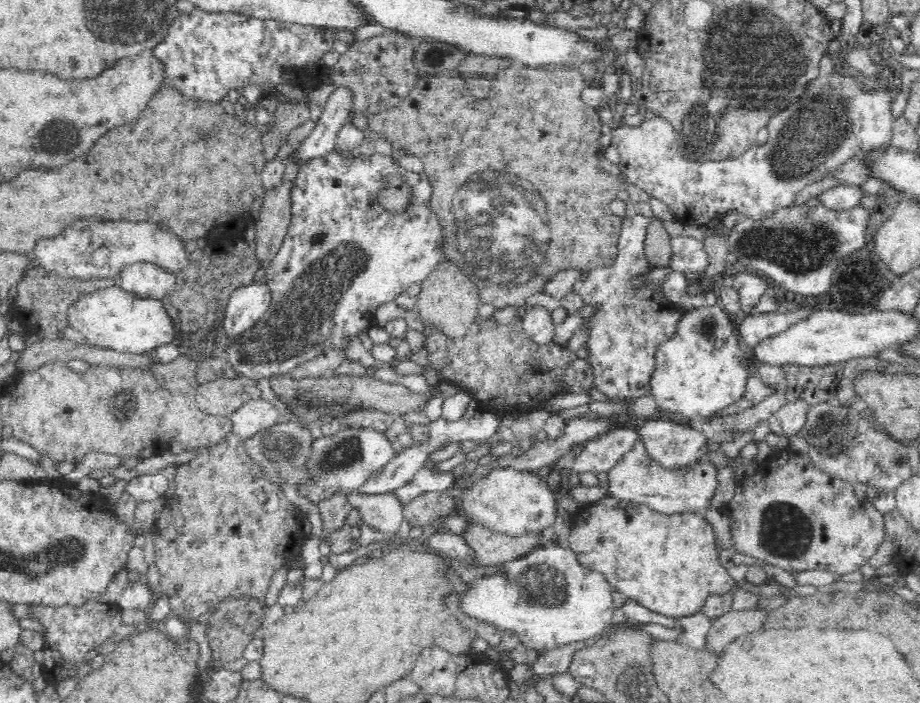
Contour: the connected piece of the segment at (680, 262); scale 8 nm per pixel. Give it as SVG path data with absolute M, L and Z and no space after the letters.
M684 234L671 239L671 255L667 267L672 272L704 274L708 264L710 262L703 242Z

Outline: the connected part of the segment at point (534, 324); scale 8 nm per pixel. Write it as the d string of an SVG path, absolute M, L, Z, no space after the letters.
M540 304L528 306L522 314L523 329L537 343L549 343L554 338L552 312Z

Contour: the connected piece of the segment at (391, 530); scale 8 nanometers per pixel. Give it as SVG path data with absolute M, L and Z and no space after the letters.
M393 492L384 494L349 493L350 506L362 511L364 522L374 531L395 535L404 522L403 505Z

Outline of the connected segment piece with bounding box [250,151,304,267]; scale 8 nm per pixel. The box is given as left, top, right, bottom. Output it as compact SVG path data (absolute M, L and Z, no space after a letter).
M296 151L290 154L285 160L284 176L282 176L282 182L280 184L271 186L269 189L264 189L262 196L260 197L261 215L256 224L250 224L256 228L255 241L258 242L258 260L263 266L268 266L269 260L278 252L278 249L283 243L286 236L288 227L290 226L290 220L293 214L293 194L295 181L298 179L301 167L304 165L301 160L296 156Z

